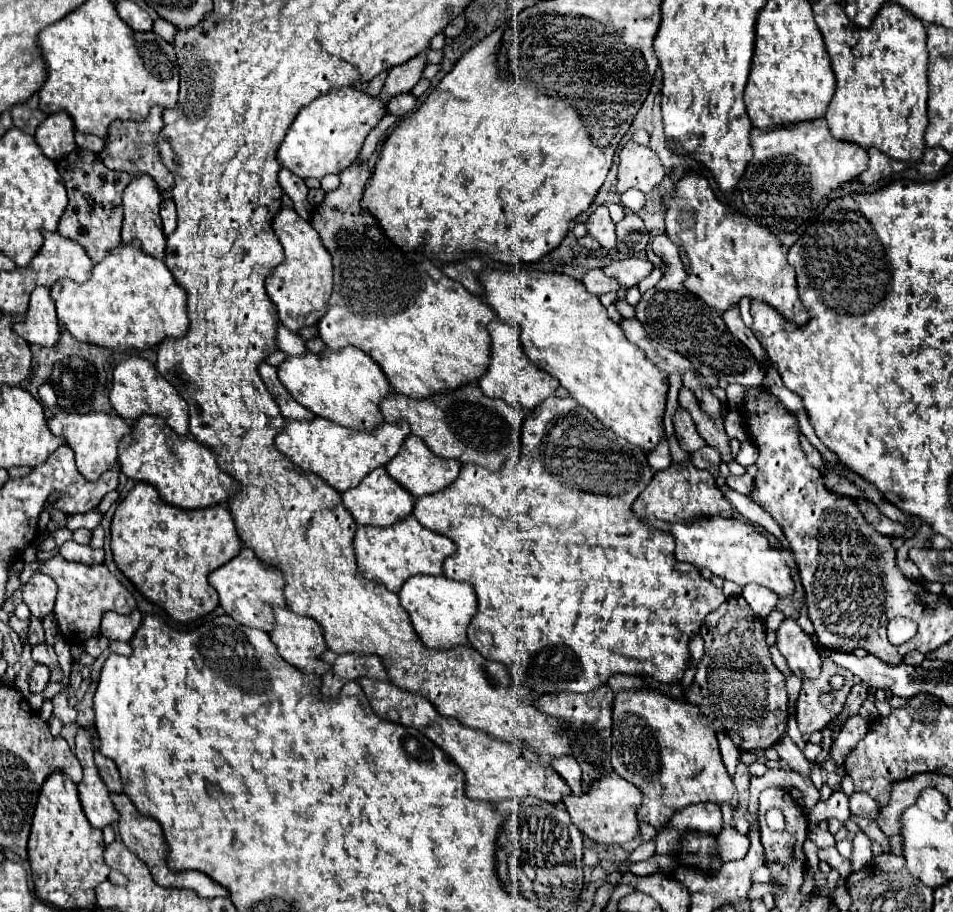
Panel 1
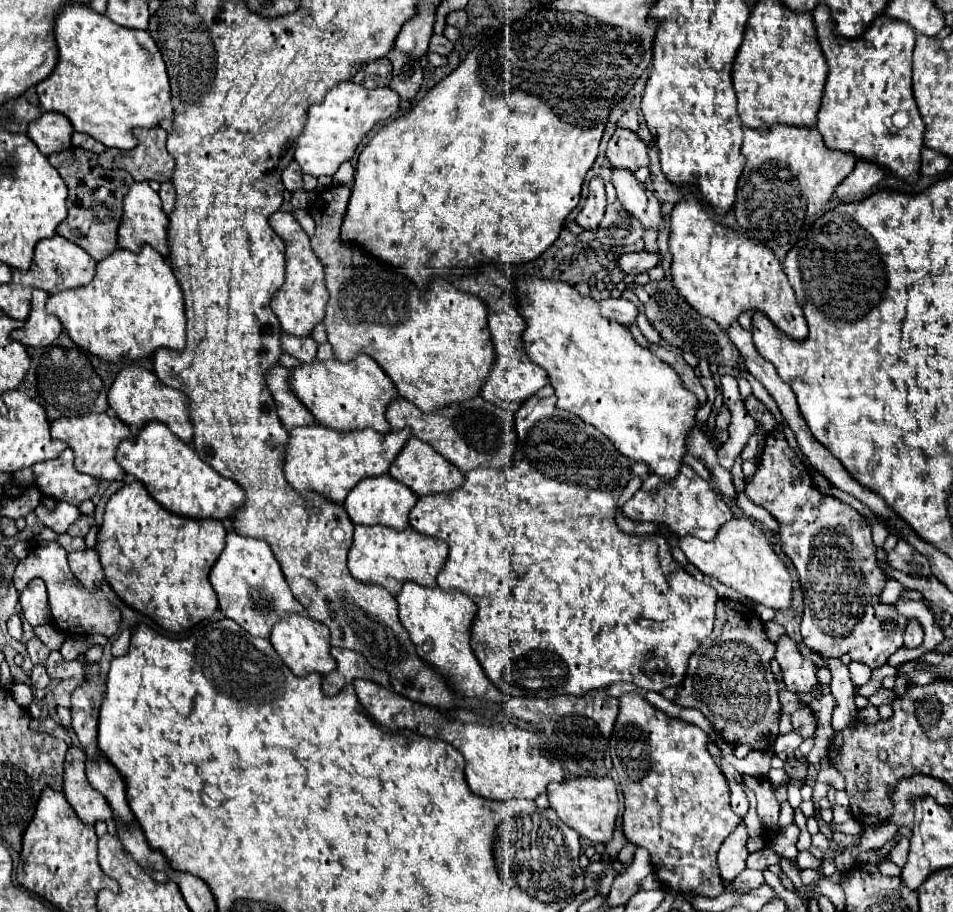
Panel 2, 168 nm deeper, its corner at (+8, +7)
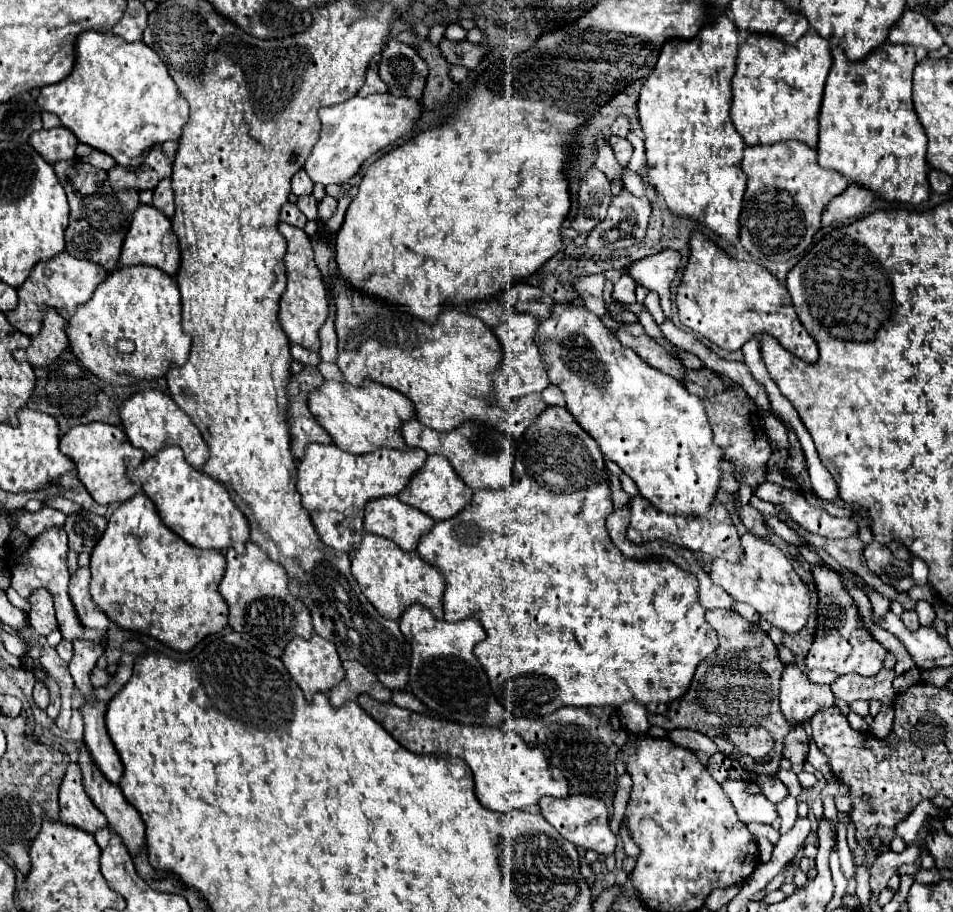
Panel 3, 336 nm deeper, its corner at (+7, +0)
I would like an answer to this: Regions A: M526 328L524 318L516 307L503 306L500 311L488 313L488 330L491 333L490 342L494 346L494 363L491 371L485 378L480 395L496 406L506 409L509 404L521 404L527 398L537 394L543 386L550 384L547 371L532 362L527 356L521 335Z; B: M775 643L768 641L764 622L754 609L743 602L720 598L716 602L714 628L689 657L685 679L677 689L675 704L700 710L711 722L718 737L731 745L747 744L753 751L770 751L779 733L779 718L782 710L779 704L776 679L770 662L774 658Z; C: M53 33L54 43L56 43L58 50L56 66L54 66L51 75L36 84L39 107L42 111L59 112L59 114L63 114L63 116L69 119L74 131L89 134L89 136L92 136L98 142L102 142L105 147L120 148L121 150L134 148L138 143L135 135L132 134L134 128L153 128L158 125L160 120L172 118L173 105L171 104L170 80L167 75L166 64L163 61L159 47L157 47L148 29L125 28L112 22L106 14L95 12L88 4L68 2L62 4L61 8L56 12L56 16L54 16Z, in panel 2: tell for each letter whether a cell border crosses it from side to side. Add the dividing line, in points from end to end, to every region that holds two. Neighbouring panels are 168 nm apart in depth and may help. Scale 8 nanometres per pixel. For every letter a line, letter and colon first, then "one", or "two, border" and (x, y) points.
A: one
B: one
C: one

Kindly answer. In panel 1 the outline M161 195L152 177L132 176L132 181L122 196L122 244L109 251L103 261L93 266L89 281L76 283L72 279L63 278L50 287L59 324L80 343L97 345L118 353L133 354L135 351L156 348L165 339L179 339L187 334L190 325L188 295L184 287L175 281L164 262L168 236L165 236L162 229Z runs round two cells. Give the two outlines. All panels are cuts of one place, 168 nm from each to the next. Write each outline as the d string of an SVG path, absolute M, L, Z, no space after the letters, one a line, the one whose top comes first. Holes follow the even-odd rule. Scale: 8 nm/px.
M132 176L132 181L127 185L122 196L124 219L122 221L122 244L129 244L133 240L139 240L144 253L164 260L167 238L162 229L160 205L163 201L161 192L154 179L150 176Z
M139 240L121 244L112 249L103 261L93 266L89 281L76 283L63 278L50 287L50 295L55 302L56 314L61 327L82 344L104 347L118 353L156 348L165 339L179 339L189 329L188 295L173 278L164 260L144 253Z

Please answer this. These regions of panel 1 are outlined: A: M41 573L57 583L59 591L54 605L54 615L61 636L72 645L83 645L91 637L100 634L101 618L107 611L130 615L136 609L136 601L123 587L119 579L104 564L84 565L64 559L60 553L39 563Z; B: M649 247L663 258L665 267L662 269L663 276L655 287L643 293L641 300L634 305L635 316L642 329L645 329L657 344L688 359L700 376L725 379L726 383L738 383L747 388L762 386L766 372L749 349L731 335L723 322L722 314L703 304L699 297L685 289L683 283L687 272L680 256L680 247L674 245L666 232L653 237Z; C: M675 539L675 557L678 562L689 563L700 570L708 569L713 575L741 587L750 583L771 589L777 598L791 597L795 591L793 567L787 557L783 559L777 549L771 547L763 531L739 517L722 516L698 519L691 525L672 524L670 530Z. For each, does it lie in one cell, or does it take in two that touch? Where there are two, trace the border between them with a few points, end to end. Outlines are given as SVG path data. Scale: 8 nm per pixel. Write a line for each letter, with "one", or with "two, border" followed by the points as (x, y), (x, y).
A: one
B: one
C: one

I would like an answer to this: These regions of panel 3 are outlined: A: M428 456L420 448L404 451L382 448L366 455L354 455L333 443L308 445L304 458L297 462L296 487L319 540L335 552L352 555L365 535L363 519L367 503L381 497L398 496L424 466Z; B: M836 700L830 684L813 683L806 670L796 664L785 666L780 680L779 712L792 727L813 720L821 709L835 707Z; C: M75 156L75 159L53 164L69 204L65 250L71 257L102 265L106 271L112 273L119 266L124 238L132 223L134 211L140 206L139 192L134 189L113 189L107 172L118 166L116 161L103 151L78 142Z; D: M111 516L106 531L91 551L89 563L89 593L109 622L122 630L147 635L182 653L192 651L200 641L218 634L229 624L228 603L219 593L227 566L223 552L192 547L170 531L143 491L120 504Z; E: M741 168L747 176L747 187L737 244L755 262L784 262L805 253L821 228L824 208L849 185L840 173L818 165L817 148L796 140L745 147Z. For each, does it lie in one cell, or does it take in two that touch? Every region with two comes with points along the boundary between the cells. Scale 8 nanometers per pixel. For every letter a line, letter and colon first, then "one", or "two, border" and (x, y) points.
A: one
B: one
C: two, border (76, 157), (91, 164), (106, 172)
D: one
E: one

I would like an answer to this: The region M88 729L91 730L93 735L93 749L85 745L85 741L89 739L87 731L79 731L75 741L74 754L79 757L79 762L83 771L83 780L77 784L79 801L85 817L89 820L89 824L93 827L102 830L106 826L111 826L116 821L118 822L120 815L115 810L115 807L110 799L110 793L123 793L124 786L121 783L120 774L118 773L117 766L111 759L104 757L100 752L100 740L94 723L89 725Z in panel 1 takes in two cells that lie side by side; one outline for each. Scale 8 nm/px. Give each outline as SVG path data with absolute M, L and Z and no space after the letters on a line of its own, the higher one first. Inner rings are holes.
M91 723L88 729L91 730L90 733L93 735L94 763L97 766L97 770L99 770L99 776L101 776L103 783L105 783L106 789L110 793L123 793L124 786L121 783L117 766L111 759L104 757L100 752L100 740L98 739L95 724Z
M79 731L75 741L74 754L79 757L83 771L83 780L77 784L79 801L89 824L102 830L118 822L120 815L110 799L110 791L106 789L99 770L94 763L94 749L87 747L85 741L89 739L87 731Z

